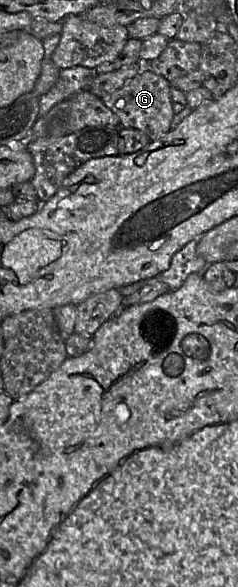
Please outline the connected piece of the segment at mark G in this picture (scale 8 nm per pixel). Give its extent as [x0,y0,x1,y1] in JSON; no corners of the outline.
[100,67,175,141]

